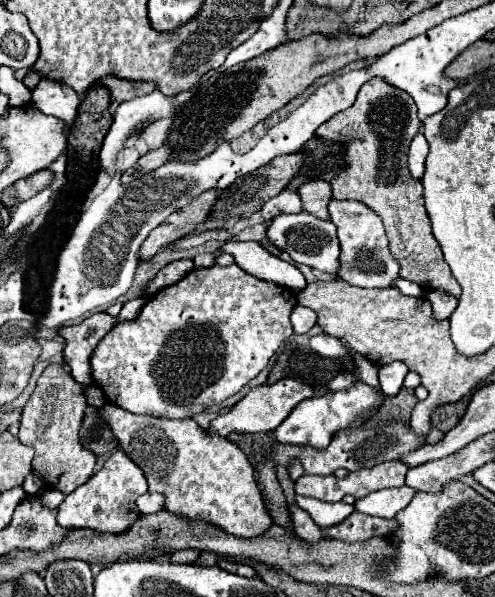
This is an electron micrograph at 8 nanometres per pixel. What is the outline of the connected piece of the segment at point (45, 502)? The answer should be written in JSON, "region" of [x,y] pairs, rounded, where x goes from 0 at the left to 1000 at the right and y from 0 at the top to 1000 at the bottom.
{"region":[[[93,821],[93,824],[85,827],[85,834],[81,834],[85,848],[93,848],[93,851],[101,851],[101,854],[117,851],[125,838],[129,838],[129,827],[121,827],[121,824],[113,824],[113,821]]]}

